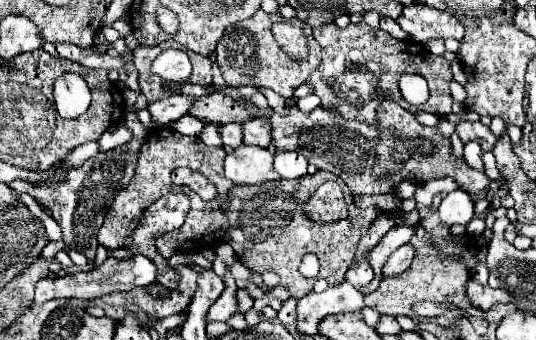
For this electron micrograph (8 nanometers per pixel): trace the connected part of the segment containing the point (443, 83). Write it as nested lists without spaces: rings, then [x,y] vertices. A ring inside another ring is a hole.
[[[335,23],[321,25],[313,29],[313,39],[321,45],[321,65],[311,73],[307,85],[313,87],[313,93],[321,99],[321,107],[343,115],[345,119],[359,119],[367,125],[377,123],[377,105],[389,97],[395,103],[403,105],[407,111],[415,113],[419,109],[433,113],[437,117],[451,113],[453,97],[449,93],[449,83],[453,79],[449,61],[445,57],[433,55],[427,45],[415,43],[411,39],[399,41],[381,29],[371,29],[367,23],[349,23],[345,29],[339,29]],[[403,73],[423,75],[429,83],[431,97],[425,105],[413,107],[403,101],[397,91],[397,81]]]

